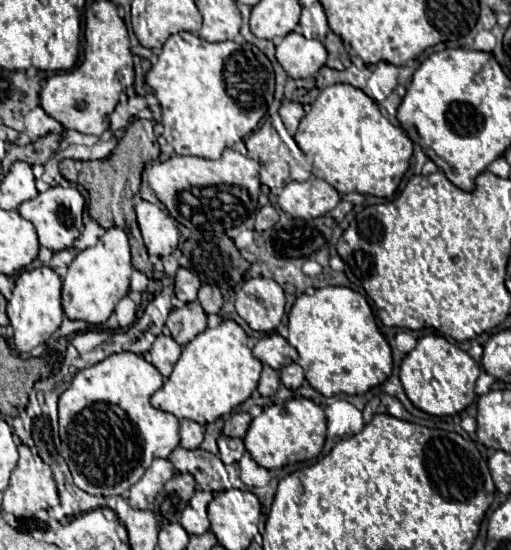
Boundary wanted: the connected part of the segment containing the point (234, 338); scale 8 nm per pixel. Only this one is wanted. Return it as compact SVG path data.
M232 319L220 321L218 327L204 329L182 347L182 355L174 365L172 375L152 395L152 407L168 411L178 419L192 419L200 425L232 413L252 395L262 373L262 363L252 355L248 345L248 335Z

